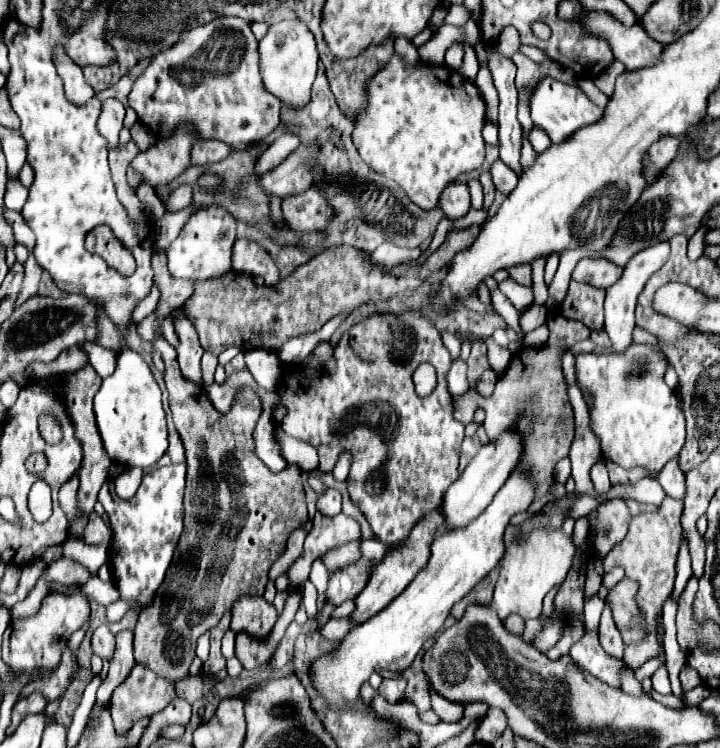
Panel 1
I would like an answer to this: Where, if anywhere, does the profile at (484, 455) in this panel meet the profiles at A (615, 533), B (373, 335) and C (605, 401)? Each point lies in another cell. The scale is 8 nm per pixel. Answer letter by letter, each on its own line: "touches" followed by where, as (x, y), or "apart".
A: apart
B: touches (447, 490)
C: apart

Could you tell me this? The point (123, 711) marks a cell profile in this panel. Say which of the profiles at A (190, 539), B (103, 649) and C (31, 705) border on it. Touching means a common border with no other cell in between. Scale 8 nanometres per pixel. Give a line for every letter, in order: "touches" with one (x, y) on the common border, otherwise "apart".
A: touches (155, 672)
B: apart
C: apart

